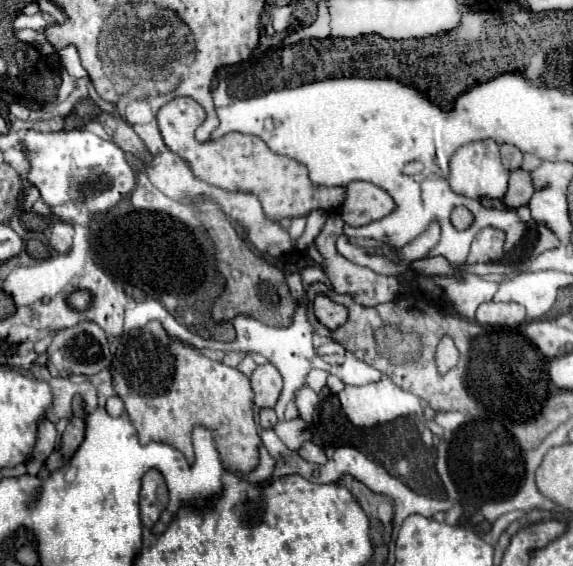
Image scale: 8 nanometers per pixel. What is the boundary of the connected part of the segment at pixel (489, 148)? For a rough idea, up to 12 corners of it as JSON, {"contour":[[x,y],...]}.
{"contour":[[494,140],[466,144],[448,182],[466,198],[504,198],[510,172]]}

